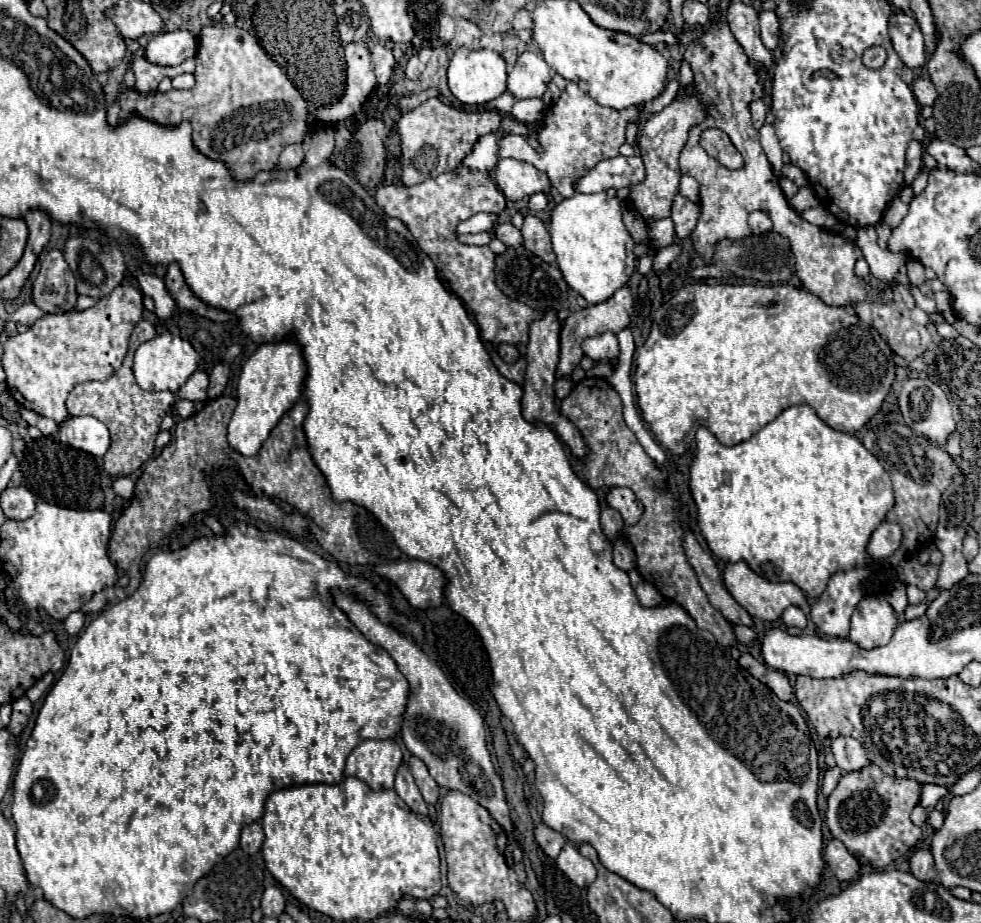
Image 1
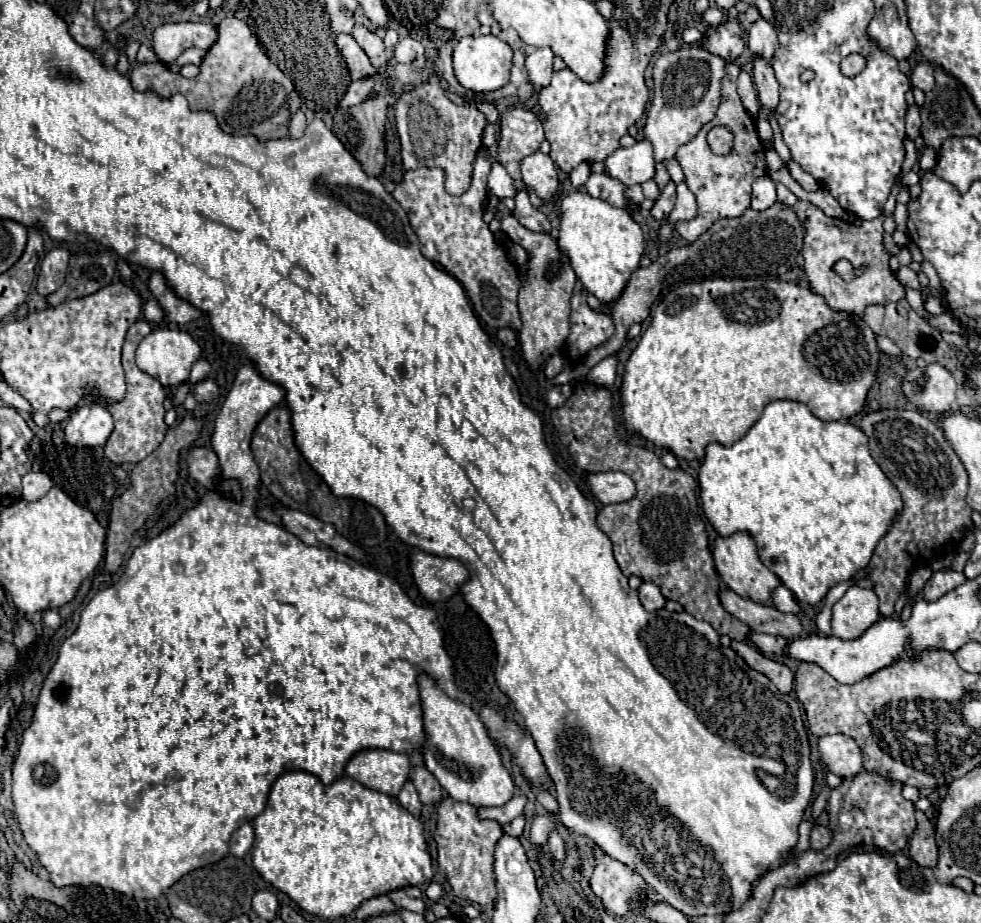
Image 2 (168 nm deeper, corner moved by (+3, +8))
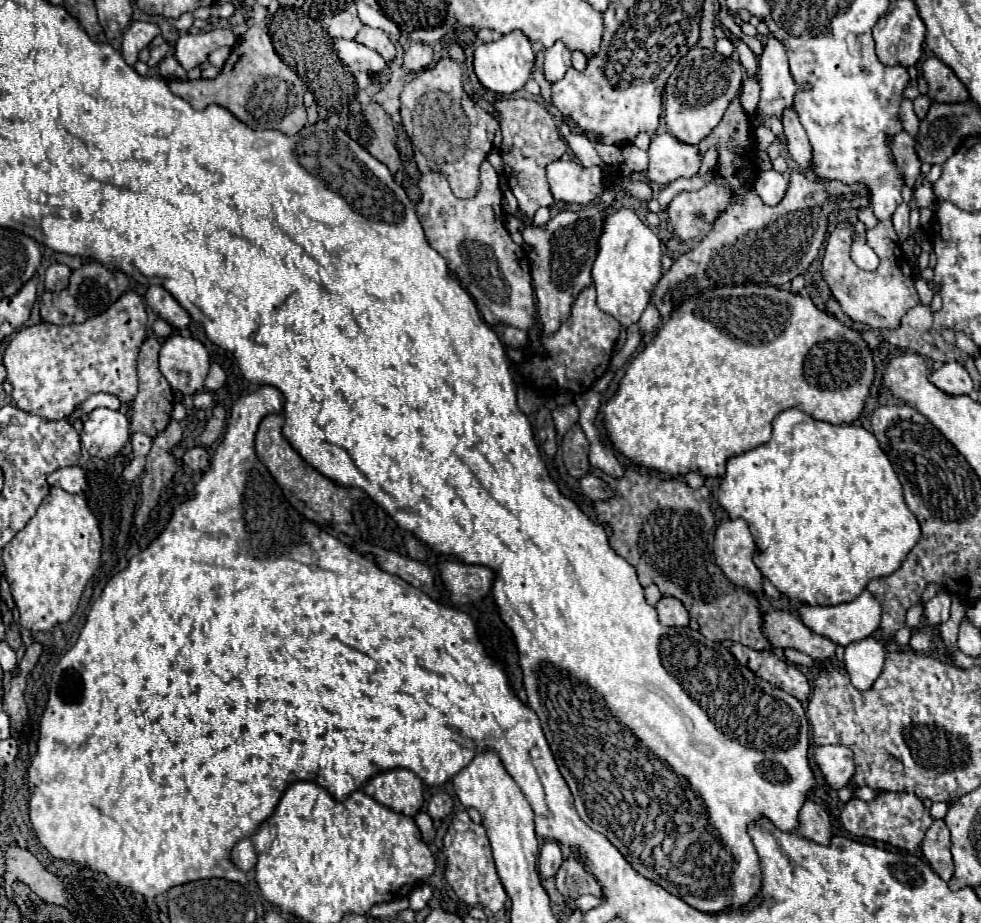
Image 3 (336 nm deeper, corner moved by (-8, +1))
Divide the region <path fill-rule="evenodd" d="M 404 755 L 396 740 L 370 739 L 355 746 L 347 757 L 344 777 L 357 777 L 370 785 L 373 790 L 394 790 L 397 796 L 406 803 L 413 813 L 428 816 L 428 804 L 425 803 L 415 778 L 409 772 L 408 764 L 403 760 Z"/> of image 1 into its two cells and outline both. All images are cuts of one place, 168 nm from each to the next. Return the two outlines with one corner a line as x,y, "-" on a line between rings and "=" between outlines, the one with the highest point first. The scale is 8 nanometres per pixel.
370,739
355,746
347,757
344,777
357,777
373,790
394,790
404,755
396,740
=
406,762
398,769
394,791
413,813
428,816
428,804
425,803

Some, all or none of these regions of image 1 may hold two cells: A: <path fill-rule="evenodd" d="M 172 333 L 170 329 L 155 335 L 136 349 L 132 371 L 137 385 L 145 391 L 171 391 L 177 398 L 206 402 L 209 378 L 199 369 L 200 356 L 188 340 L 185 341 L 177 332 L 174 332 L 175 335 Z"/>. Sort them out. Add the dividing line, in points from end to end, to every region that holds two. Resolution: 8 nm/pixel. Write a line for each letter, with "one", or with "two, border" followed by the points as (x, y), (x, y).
A: two, border (198, 369), (182, 384), (176, 391), (176, 394)

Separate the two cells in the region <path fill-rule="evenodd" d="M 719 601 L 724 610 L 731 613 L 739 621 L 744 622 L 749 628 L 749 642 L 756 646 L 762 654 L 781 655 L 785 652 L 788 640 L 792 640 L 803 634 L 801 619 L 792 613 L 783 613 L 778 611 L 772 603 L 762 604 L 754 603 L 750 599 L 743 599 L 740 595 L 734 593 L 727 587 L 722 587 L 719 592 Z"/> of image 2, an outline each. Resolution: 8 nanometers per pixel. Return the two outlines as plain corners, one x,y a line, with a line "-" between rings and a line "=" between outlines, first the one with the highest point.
724,586
719,592
719,601
724,610
759,633
784,637
787,640
803,634
801,619
792,613
778,611
772,603
754,603
=
749,629
749,642
756,646
756,648
761,651
762,654
775,654
781,655
785,652
786,644
788,640
784,637
779,637
775,635
769,635
766,633
759,633

